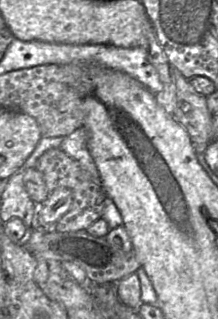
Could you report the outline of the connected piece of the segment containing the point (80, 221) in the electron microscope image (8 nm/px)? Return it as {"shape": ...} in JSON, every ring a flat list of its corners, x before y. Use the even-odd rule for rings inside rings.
{"shape":[[61,148,46,151,38,159,35,169,42,174,49,193,59,187,66,187,72,191,73,201,70,209,56,222,52,229,58,232,86,230,93,222,102,217,104,208,110,198,102,186,100,176,99,179,92,176,89,171]]}

